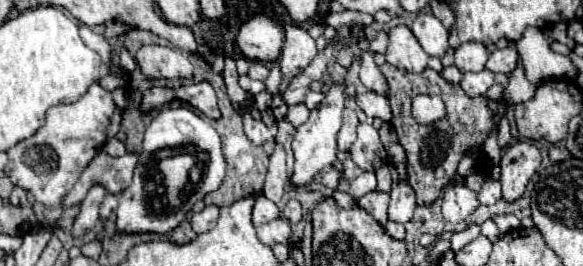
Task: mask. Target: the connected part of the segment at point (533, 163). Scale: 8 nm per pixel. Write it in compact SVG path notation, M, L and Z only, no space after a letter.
M515 142L501 154L501 186L505 200L517 200L523 196L527 182L541 164L541 152L529 142Z

